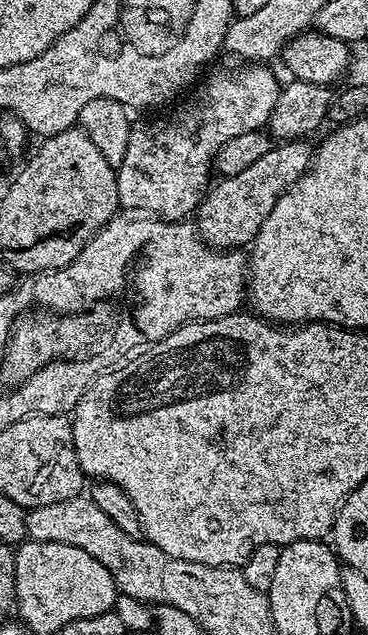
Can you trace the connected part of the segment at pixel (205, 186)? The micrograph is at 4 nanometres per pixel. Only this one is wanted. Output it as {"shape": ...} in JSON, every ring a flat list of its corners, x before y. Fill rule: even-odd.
{"shape":[[245,63,240,67,242,69,233,69,230,73,211,74,209,81,202,80,186,101,178,100,170,113,153,117,150,121,132,122,127,139,127,155,123,155,123,163,116,166,117,200,124,208,126,205,129,211,142,209,142,214,167,221,188,218,210,188,209,172,214,172,219,147,235,139,235,135,247,135,247,131,266,128,271,111,281,94,282,82,277,82,268,64]]}

